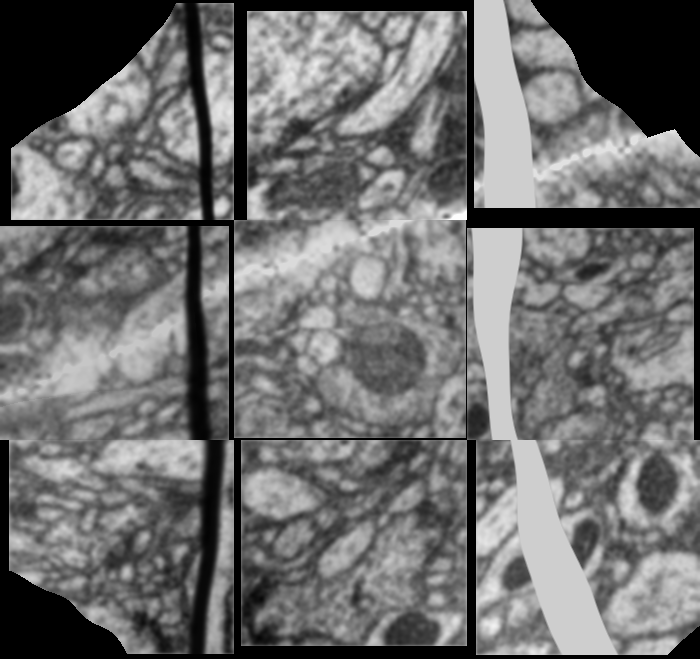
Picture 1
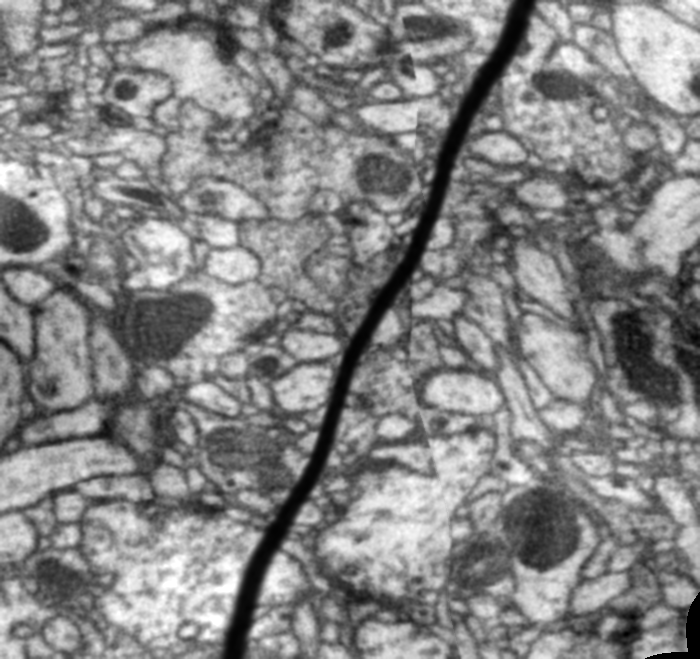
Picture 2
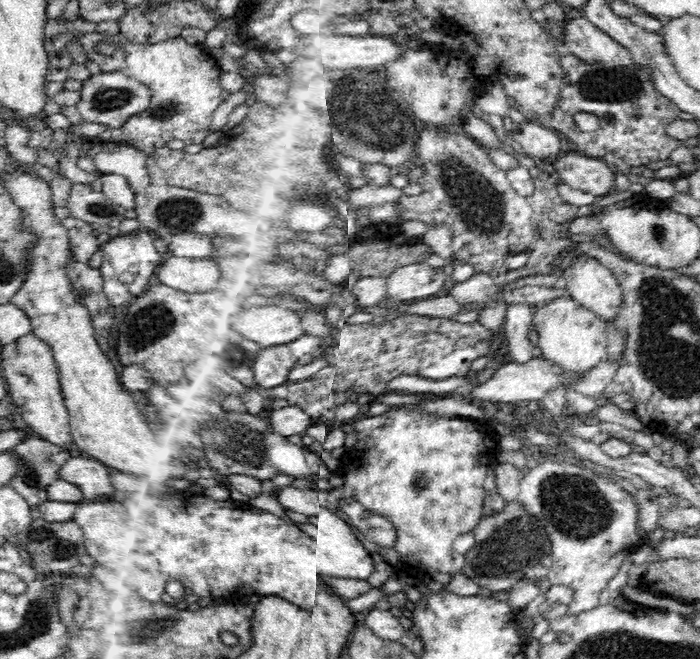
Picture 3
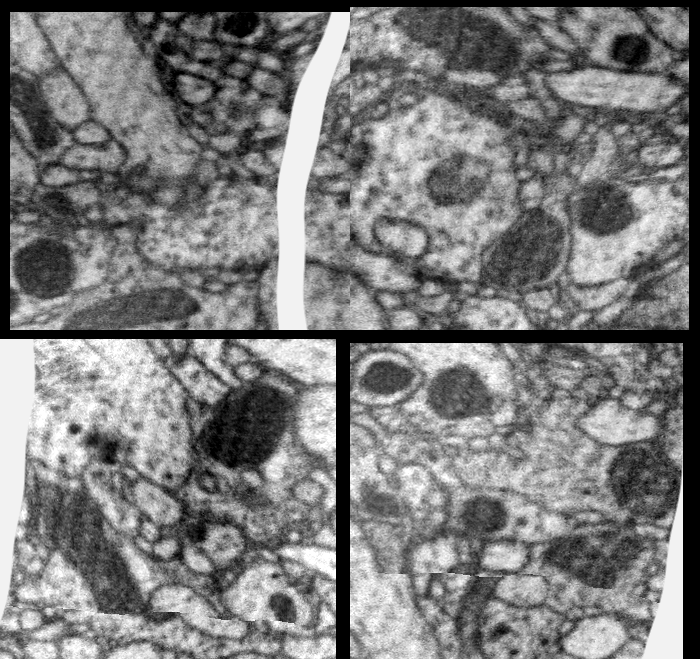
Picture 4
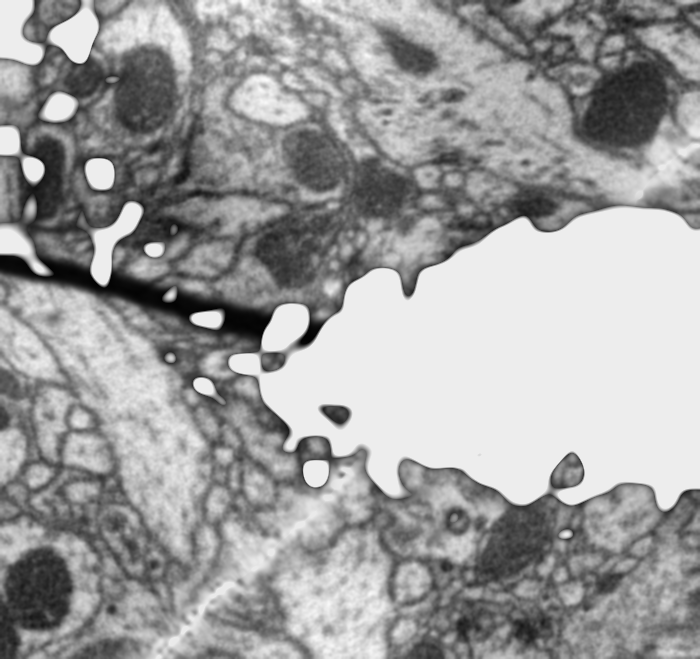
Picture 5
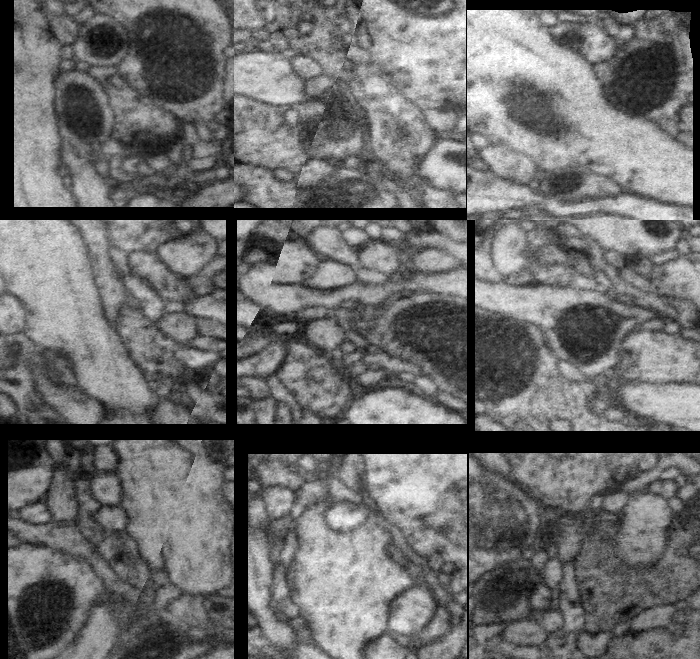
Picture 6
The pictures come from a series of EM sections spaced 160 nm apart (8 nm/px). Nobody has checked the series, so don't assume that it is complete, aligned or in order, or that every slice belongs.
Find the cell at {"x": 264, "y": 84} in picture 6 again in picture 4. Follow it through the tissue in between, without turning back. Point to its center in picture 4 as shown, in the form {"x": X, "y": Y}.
{"x": 609, "y": 422}

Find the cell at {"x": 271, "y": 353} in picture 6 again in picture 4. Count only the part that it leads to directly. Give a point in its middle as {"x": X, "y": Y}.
{"x": 194, "y": 90}

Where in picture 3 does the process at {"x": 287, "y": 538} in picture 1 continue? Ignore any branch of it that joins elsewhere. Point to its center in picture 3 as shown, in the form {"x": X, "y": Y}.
{"x": 591, "y": 175}

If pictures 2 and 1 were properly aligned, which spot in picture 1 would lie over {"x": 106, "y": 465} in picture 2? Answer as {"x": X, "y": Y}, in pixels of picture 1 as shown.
{"x": 396, "y": 88}

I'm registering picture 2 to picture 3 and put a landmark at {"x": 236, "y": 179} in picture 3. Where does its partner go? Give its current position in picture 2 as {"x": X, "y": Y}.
{"x": 268, "y": 173}

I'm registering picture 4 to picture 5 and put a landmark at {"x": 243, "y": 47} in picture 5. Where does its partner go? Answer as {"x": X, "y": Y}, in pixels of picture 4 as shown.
{"x": 581, "y": 368}

